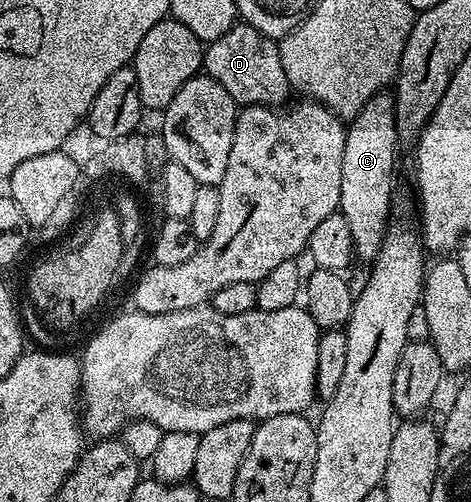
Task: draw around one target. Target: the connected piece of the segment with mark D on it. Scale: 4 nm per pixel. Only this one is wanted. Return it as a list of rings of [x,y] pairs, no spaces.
[[[245,21],[228,29],[224,37],[208,44],[204,51],[204,71],[211,79],[224,85],[238,105],[277,108],[285,104],[285,99],[292,94],[284,65],[280,61],[278,43]]]

